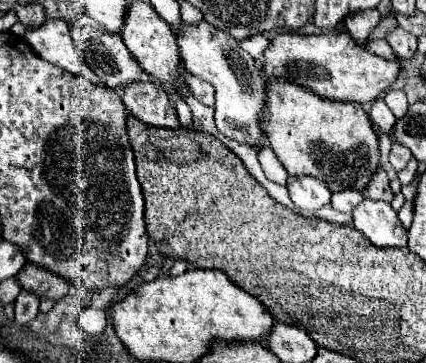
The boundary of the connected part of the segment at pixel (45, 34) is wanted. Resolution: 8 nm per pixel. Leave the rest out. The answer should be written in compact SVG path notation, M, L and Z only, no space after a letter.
M46 20L38 30L32 32L28 30L26 42L46 62L62 70L68 70L76 76L90 78L94 84L102 84L98 82L98 76L94 76L92 70L86 66L86 62L82 60L80 50L74 46L68 24L64 20Z

